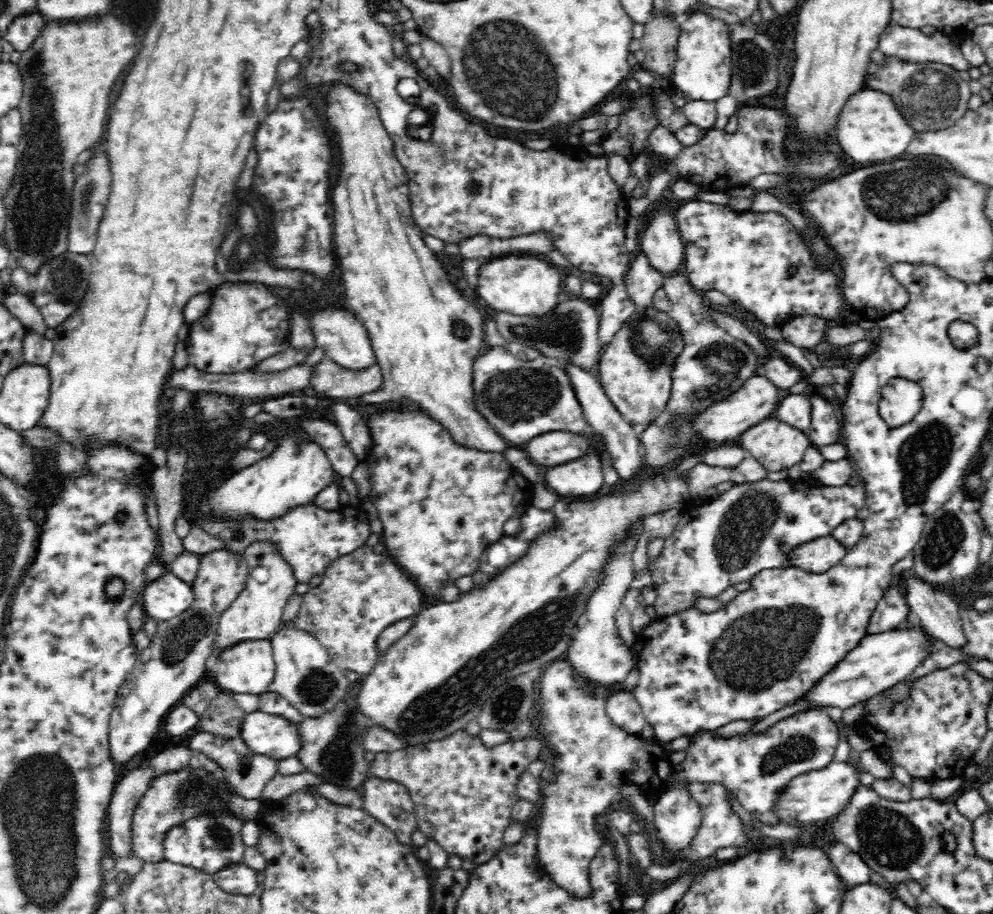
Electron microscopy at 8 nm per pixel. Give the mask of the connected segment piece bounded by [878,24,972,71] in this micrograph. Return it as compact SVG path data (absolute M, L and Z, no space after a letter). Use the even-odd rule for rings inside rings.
M890 24L882 32L878 48L888 56L914 64L939 62L959 71L972 68L956 40L940 31L934 35L925 35L919 29Z

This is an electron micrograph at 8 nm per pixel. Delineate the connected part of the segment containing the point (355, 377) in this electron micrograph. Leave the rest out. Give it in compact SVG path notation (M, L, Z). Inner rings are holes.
M330 359L314 365L310 386L332 398L356 398L384 388L380 365L362 372L346 370Z

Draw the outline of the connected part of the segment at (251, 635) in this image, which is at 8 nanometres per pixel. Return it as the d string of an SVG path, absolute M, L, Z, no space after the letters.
M266 542L250 544L242 552L242 555L248 569L247 583L241 594L232 601L232 604L222 614L219 614L207 664L218 658L224 650L228 650L236 644L246 642L246 640L268 639L276 633L282 620L282 611L288 598L295 593L295 587L298 584L290 567L277 554L273 544Z

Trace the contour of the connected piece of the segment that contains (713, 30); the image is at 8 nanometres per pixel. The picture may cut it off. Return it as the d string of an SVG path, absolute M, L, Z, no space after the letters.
M697 11L677 14L675 19L680 23L680 34L671 72L671 88L678 88L680 94L686 94L690 101L715 103L724 96L730 96L732 62L728 24Z

